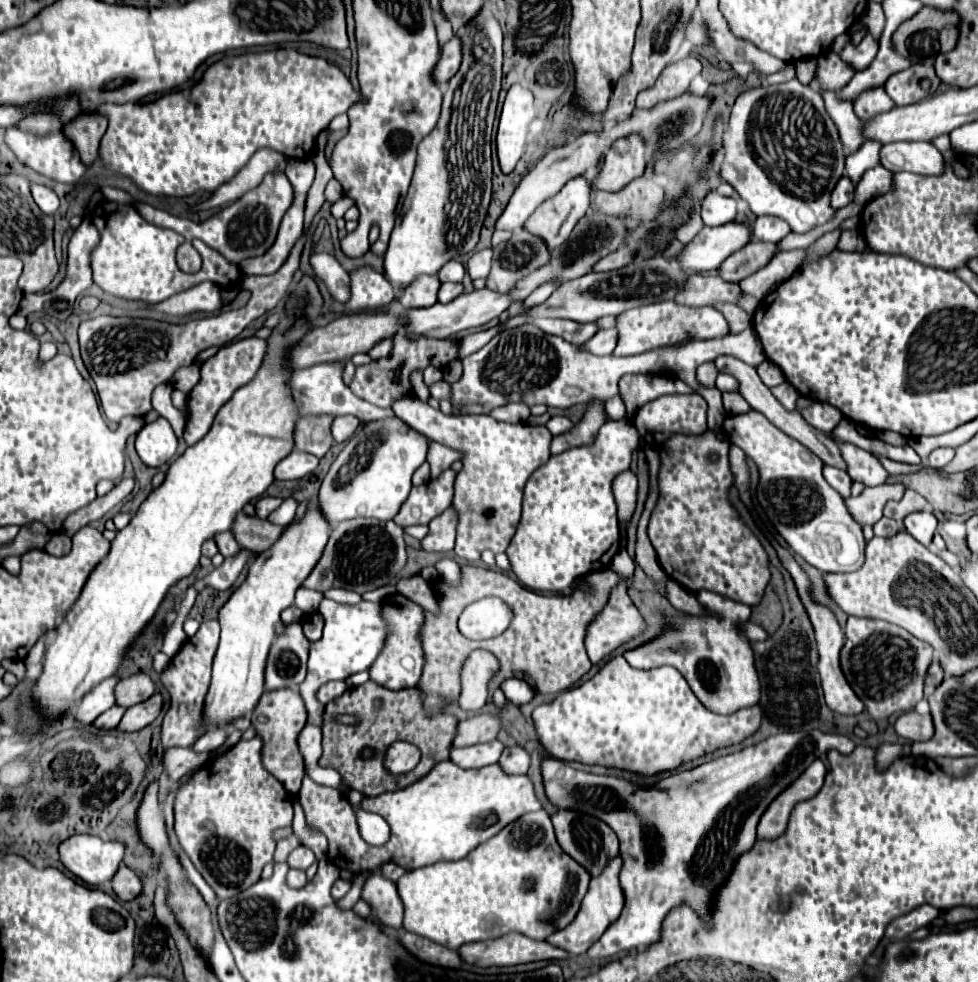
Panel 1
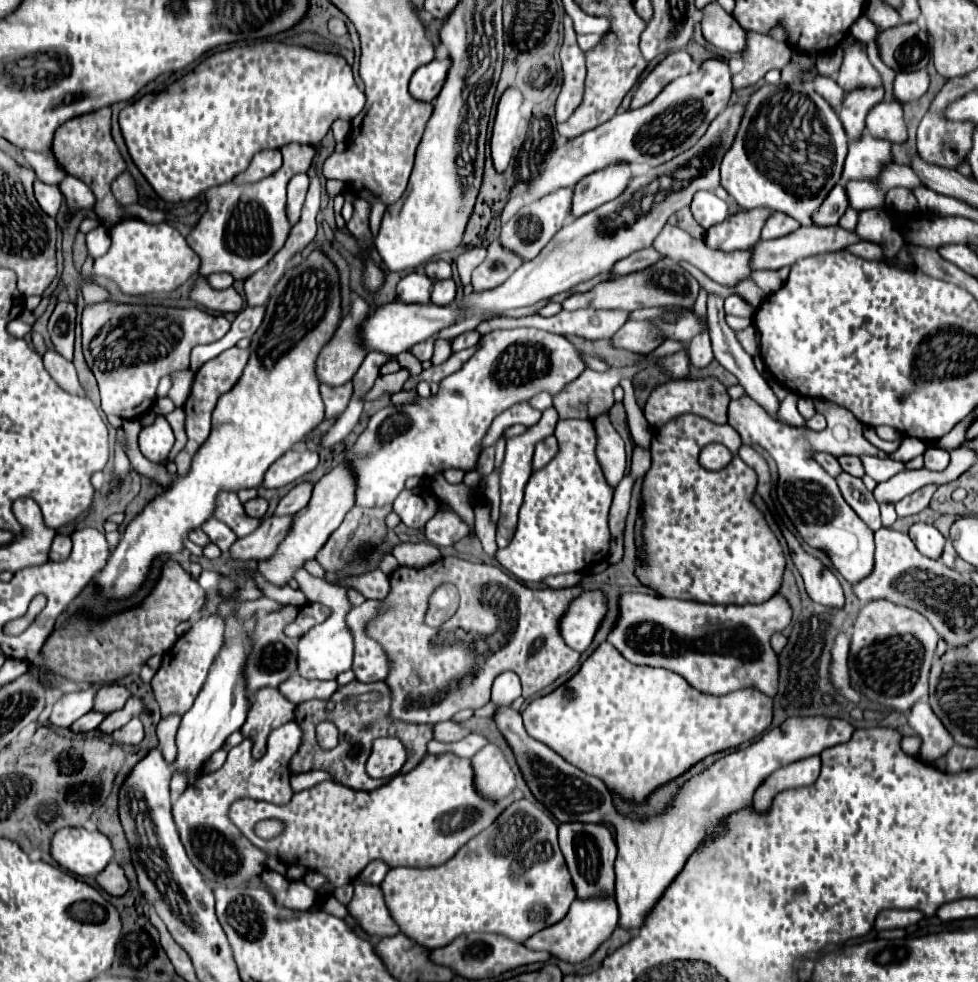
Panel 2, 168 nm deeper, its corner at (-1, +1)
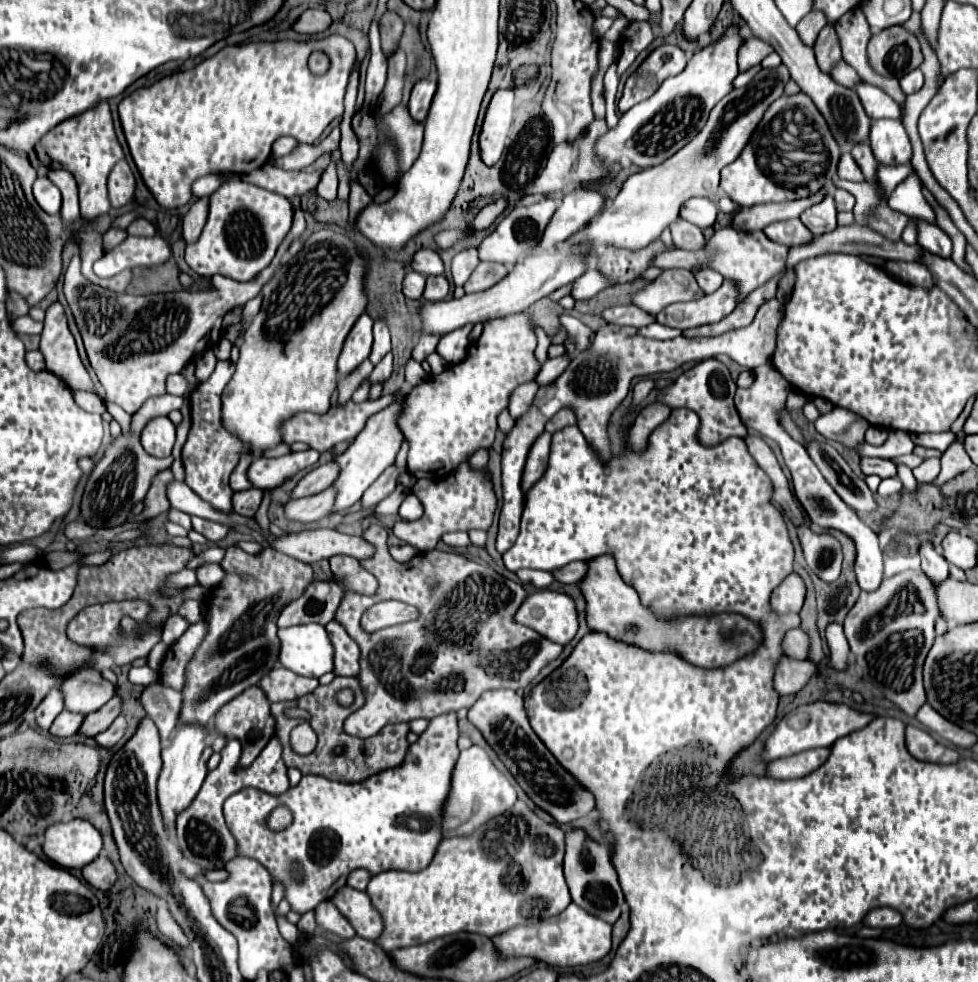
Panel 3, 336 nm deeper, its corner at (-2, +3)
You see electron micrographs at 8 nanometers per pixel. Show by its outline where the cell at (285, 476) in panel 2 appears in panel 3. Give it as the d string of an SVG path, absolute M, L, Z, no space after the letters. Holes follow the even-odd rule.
M306 449L300 453L288 453L278 459L254 459L246 471L252 487L258 489L274 489L284 483L290 475L312 467L318 461L320 453L314 449Z

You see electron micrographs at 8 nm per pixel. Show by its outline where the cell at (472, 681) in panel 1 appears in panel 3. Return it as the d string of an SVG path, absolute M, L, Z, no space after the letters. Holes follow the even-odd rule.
M446 713L430 719L426 733L422 733L418 741L410 745L406 761L402 765L394 769L384 769L384 773L376 773L366 781L340 783L318 775L304 775L296 787L286 789L286 793L280 793L278 797L252 787L234 793L224 803L224 817L230 833L236 839L238 855L246 855L262 863L268 869L272 881L284 887L284 899L290 903L290 909L300 915L312 911L314 907L318 907L318 903L330 899L338 891L338 887L344 887L348 873L352 873L354 869L366 869L372 875L388 869L402 869L402 871L424 869L434 857L434 851L442 839L440 829L442 805L444 799L448 797L452 769L460 753L456 741L458 741L456 715ZM280 805L290 809L292 823L282 831L272 831L262 821ZM294 861L300 861L304 869L302 883L296 883L290 877L290 867Z

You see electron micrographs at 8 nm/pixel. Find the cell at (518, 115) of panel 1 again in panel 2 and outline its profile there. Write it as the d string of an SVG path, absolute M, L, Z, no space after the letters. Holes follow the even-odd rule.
M509 87L497 105L493 135L491 135L491 157L499 173L503 173L513 157L513 139L521 121L523 93L515 87Z

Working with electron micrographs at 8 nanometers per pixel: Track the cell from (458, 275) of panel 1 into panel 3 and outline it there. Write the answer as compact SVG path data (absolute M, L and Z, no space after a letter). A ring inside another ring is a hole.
M420 249L414 253L412 257L412 269L422 273L422 275L442 275L444 273L444 265L442 259L436 251L432 249Z

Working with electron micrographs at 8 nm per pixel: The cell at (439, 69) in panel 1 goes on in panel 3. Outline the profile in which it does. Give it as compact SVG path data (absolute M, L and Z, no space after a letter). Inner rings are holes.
M418 81L416 87L412 89L412 95L410 95L410 103L408 103L408 111L410 111L410 117L418 123L422 123L428 115L428 109L430 109L430 103L432 103L432 97L434 97L434 91L436 91L436 83L434 81Z

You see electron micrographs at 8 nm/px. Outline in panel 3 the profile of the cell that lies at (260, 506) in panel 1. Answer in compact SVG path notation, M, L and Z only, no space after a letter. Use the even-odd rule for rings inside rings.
M262 489L238 491L238 493L234 493L234 497L232 497L234 513L244 515L244 517L254 517L260 501L262 501Z

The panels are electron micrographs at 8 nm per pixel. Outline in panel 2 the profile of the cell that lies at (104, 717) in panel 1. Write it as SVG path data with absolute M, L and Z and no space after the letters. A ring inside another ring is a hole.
M91 711L87 715L83 715L81 719L77 719L73 725L71 725L71 731L75 733L87 733L87 731L93 731L101 725L101 721L105 719L105 713L99 713L99 711Z

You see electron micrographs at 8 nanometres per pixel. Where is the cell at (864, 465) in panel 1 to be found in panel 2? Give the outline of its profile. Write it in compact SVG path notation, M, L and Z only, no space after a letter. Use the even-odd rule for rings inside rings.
M861 455L859 457L863 463L863 469L869 477L873 477L877 483L891 479L893 475L897 475L899 471L905 469L903 463L893 461L893 459L879 459L879 457L871 457L871 455Z

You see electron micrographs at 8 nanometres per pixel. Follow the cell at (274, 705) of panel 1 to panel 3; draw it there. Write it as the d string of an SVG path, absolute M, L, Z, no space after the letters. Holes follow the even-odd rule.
M250 687L250 689L242 691L238 697L234 697L232 701L228 701L226 705L222 705L222 709L214 715L212 729L218 735L224 735L228 739L234 737L242 743L242 757L238 761L238 767L240 765L248 767L274 735L274 719L270 715L270 703L268 703L264 691L260 687Z

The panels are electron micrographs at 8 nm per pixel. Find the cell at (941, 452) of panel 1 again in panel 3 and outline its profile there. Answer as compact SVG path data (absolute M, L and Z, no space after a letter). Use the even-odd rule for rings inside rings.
M926 459L920 467L912 469L918 483L932 483L940 473L940 459Z

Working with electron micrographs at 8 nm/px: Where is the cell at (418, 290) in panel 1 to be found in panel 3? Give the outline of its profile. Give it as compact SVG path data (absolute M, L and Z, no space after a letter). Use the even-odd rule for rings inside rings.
M410 271L410 273L406 273L406 277L404 277L402 293L404 293L408 299L422 299L424 285L426 285L426 277L420 275L420 273L416 273L416 271Z

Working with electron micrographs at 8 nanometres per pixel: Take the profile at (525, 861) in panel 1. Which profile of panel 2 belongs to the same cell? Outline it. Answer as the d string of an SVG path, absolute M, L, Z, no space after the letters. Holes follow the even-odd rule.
M525 799L509 805L493 827L481 831L447 863L427 869L391 869L381 883L381 889L399 929L427 949L445 947L445 943L451 943L457 939L457 935L479 931L499 933L523 943L537 931L559 923L569 911L569 905L577 899L573 879L557 845L557 823L545 811Z

